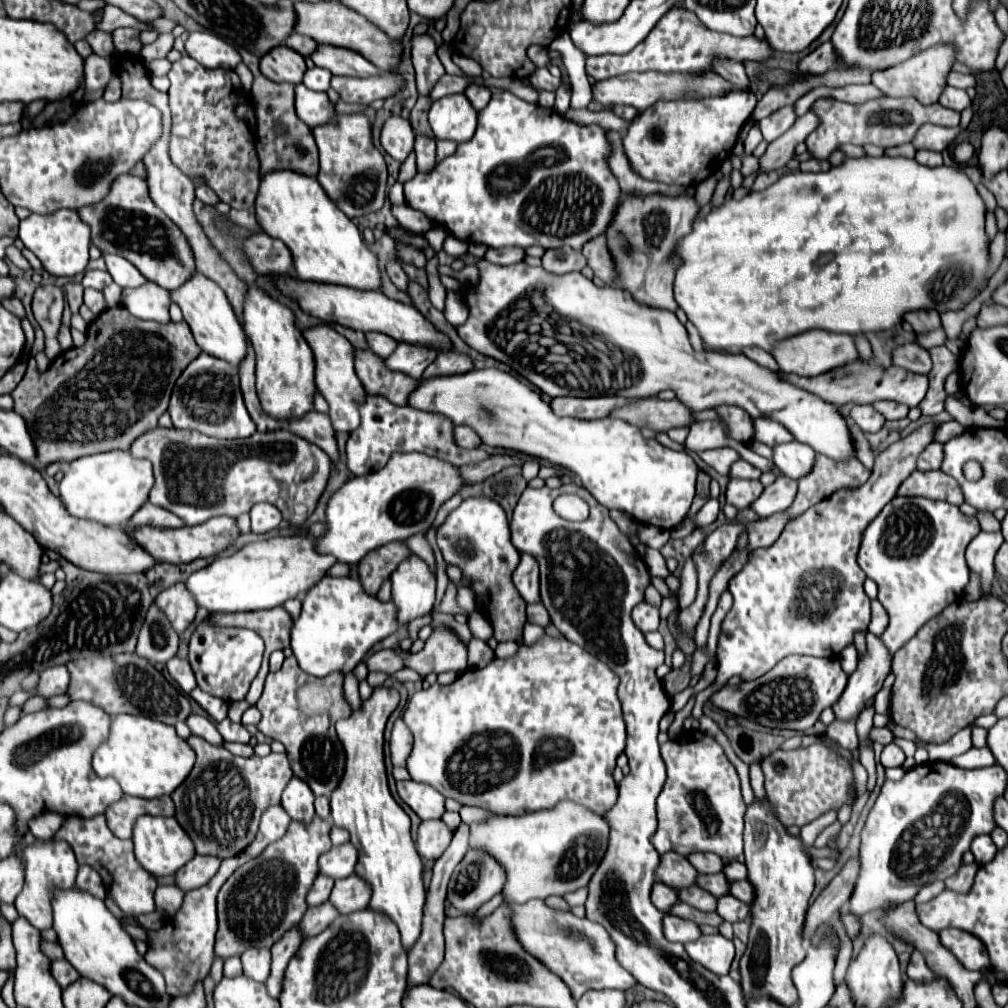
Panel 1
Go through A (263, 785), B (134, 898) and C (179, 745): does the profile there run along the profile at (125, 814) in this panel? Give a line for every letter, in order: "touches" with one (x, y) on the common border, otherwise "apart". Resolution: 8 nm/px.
A: touches (174, 805)
B: touches (109, 828)
C: touches (145, 797)

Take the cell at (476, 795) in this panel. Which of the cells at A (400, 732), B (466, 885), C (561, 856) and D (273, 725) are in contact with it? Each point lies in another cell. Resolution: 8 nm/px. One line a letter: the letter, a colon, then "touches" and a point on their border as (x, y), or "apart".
A: touches (412, 738)
B: apart
C: touches (549, 808)
D: apart

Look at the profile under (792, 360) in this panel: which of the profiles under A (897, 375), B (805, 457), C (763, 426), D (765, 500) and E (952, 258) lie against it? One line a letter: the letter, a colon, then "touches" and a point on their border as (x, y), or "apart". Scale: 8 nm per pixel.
A: touches (820, 373)
B: apart
C: apart
D: apart
E: touches (810, 329)

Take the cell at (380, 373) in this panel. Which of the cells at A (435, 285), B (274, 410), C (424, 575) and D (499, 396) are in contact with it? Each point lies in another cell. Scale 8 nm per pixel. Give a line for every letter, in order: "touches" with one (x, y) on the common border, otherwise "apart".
A: apart
B: apart
C: apart
D: touches (413, 392)

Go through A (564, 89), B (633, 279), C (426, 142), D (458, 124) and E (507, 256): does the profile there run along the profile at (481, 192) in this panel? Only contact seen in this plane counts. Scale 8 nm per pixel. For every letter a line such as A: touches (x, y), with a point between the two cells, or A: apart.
A: touches (558, 111)
B: touches (613, 214)
C: touches (429, 170)
D: touches (474, 131)
E: touches (506, 246)

